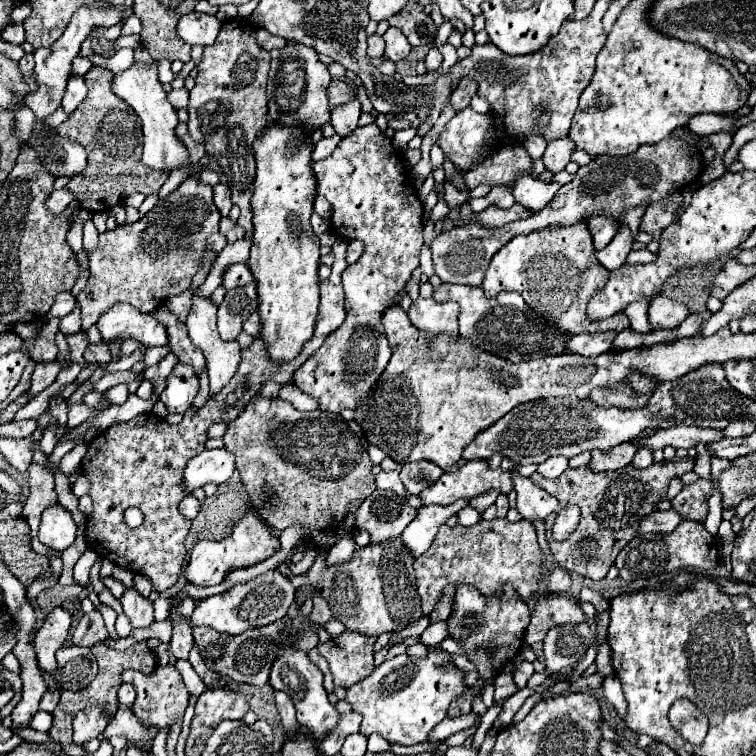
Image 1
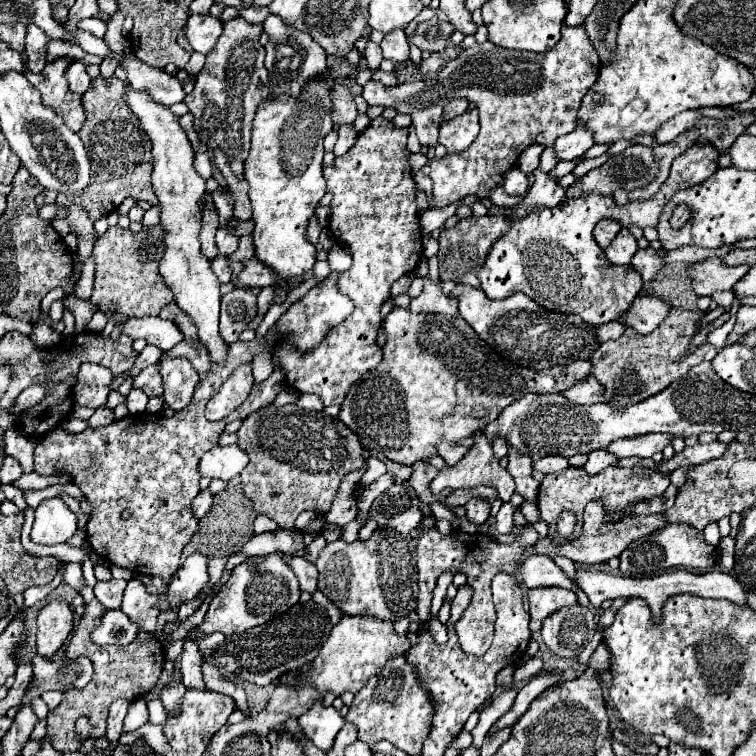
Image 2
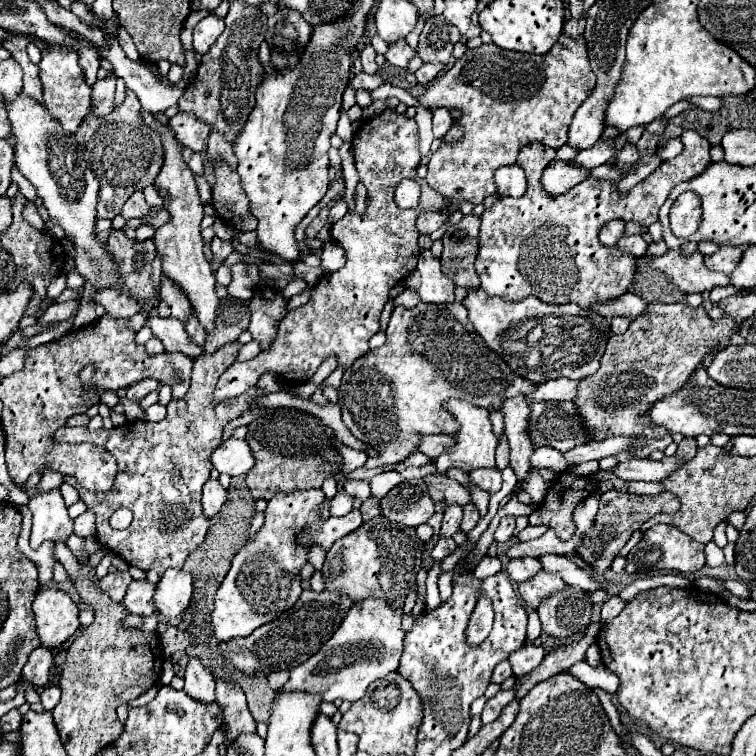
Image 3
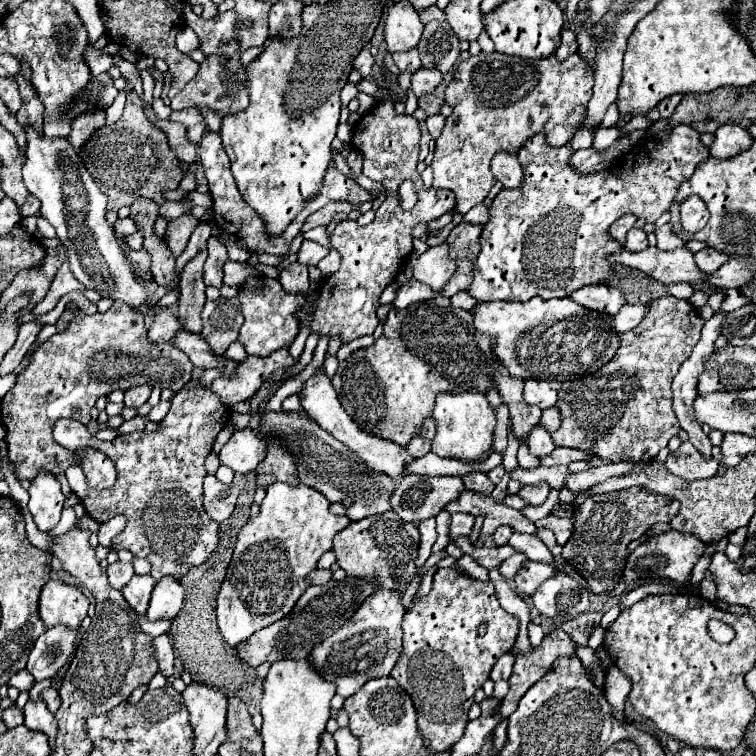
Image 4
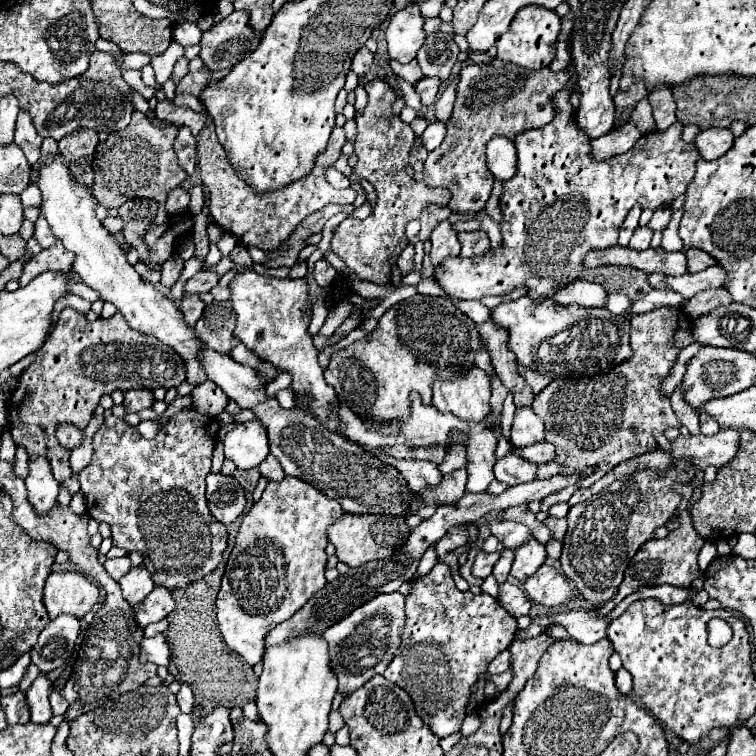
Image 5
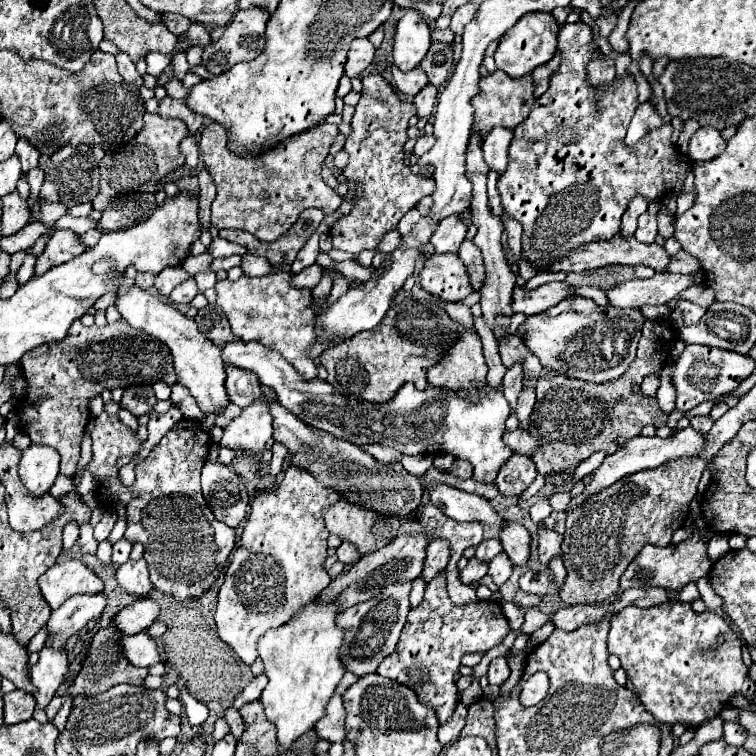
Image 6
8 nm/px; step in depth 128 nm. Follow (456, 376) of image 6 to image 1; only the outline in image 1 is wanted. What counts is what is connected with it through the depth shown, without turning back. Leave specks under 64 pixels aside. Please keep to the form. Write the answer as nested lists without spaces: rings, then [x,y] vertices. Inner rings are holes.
[[[470,460],[460,470],[452,474],[442,474],[436,484],[420,494],[420,498],[424,504],[452,504],[452,500],[470,500],[488,490],[508,494],[512,490],[512,484],[508,484],[506,480],[508,474],[502,470],[494,472],[486,460]]]

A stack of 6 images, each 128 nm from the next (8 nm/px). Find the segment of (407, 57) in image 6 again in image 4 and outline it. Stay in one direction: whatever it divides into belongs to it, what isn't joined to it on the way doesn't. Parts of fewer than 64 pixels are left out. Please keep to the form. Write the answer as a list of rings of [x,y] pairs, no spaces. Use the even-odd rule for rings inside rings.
[[[396,2],[386,16],[384,40],[388,52],[406,52],[418,46],[424,24],[418,18],[418,12],[408,2]]]

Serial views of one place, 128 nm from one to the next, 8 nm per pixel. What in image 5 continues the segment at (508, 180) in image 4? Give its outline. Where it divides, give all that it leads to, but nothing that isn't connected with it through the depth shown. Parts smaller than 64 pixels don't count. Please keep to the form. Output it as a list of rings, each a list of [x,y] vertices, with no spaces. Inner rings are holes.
[[[494,136],[486,144],[486,164],[496,180],[508,180],[516,174],[516,148],[512,140]]]

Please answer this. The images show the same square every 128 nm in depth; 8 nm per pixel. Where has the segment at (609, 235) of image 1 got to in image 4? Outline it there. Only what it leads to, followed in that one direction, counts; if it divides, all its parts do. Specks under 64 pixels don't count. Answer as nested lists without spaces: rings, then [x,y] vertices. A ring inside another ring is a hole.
[[[634,214],[622,216],[620,220],[616,220],[616,222],[610,226],[610,236],[612,236],[614,240],[618,240],[620,244],[624,244],[624,242],[626,242],[626,234],[628,234],[628,230],[634,226],[636,220],[638,220],[638,218],[636,218]]]

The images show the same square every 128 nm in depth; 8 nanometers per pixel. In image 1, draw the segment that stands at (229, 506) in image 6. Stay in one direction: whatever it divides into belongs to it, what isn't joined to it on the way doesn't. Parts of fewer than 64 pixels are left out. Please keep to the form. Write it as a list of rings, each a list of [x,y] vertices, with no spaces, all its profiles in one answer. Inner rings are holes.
[[[192,494],[186,496],[186,498],[180,502],[180,514],[186,516],[186,518],[196,518],[198,510],[200,510],[200,502],[198,502]]]

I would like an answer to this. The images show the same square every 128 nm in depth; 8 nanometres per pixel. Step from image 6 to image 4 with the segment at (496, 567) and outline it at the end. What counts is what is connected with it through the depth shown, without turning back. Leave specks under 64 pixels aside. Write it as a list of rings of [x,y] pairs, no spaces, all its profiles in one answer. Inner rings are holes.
[[[520,552],[512,554],[510,558],[506,558],[506,560],[500,564],[500,574],[510,580],[510,578],[516,574],[516,570],[520,570],[520,564],[524,564],[524,560],[526,560],[526,556],[520,556]]]

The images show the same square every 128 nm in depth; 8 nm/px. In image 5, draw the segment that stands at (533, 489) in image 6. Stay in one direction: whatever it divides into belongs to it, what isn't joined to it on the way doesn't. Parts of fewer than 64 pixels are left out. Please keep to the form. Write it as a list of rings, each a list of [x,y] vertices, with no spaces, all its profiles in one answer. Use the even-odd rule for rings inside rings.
[[[549,462],[546,464],[538,465],[537,479],[547,479],[551,476],[559,474],[563,470],[561,464],[556,464],[556,462]]]

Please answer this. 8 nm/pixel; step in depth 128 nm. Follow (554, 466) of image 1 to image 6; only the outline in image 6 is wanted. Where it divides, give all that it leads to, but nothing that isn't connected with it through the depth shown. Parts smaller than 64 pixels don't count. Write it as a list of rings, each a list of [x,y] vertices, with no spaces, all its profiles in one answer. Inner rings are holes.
[[[528,384],[518,394],[518,404],[516,404],[516,416],[520,420],[520,428],[528,428],[530,414],[534,410],[534,402],[536,402],[536,394],[534,394],[534,388]]]

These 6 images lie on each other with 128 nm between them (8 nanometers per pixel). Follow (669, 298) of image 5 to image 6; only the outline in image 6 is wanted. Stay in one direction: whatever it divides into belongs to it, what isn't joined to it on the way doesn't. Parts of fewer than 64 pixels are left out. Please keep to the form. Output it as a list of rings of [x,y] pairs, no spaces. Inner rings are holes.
[[[686,302],[682,310],[682,320],[684,320],[684,326],[690,326],[690,324],[698,324],[700,318],[704,316],[704,308],[694,304],[694,302]]]

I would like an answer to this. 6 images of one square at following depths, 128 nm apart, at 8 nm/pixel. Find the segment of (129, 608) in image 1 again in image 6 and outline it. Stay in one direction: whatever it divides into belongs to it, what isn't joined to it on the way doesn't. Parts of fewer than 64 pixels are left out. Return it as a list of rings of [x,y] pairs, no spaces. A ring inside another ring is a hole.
[[[128,560],[126,564],[122,564],[118,568],[118,584],[128,592],[128,594],[136,594],[136,596],[148,596],[148,592],[152,590],[152,582],[148,578],[148,566],[146,562],[140,560]]]

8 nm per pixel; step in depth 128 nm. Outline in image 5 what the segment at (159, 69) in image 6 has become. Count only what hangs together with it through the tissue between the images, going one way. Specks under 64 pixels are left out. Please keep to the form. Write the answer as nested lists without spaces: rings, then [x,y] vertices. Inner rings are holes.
[[[124,54],[122,60],[118,62],[120,68],[134,68],[134,70],[140,70],[144,68],[146,64],[150,64],[152,58],[148,54]]]

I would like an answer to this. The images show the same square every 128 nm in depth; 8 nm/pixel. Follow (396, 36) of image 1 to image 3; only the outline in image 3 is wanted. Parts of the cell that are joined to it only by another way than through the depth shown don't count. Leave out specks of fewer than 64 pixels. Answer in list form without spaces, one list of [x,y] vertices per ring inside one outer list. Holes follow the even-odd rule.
[[[400,40],[396,44],[390,44],[388,52],[386,52],[386,60],[398,68],[406,68],[408,62],[416,56],[416,50],[412,50],[406,40]]]

